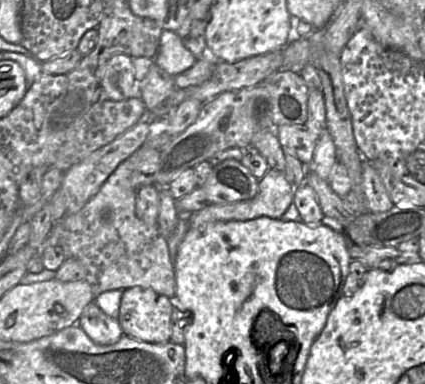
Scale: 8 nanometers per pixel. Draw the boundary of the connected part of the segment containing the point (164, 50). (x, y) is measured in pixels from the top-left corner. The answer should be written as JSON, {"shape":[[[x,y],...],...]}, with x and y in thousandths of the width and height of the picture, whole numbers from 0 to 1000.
{"shape":[[[386,78],[362,161],[402,198],[449,177],[466,154],[428,112],[414,83]]]}

